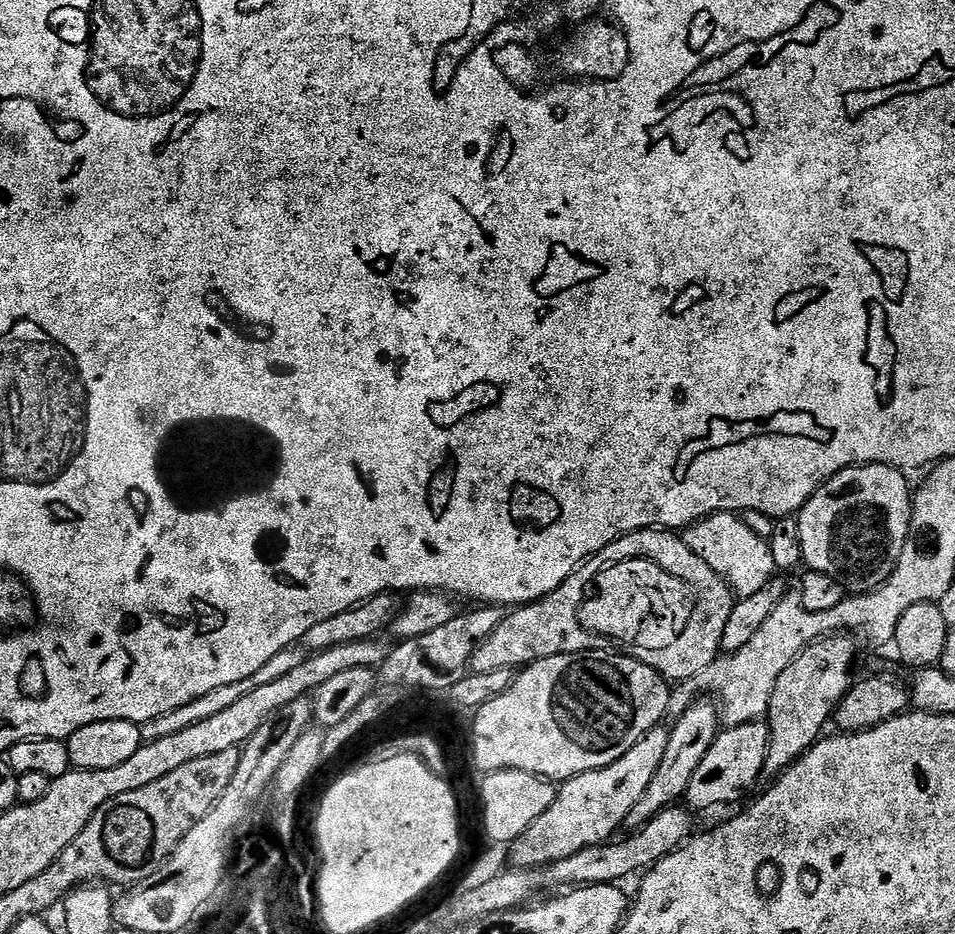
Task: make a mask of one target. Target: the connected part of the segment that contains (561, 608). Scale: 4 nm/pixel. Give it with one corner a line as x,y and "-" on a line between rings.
639,528
636,532
627,532
620,539
610,542
598,554
585,560
550,594
533,604
525,604
509,611
498,626
494,626
494,634
490,634
474,650
470,665
472,672
490,674
493,670
523,670
529,664
542,658
554,658
558,654
578,654
591,652
597,647
597,637
587,632
580,624
580,607
584,597
590,591
594,574
606,570
611,564
627,560
649,560
662,570
682,574
684,581
698,594
694,614
690,614
690,622
686,622
686,630
668,647
662,675
669,682
683,682
702,674
706,666
713,664
722,652
722,634
726,630
726,622
730,619
732,608
737,602
727,582
716,576
690,546
686,546
683,535
667,528

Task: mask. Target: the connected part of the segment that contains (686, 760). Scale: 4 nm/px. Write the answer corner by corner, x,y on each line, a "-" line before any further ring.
697,698
682,715
675,717
666,742
666,751
662,754
662,763
654,770
654,778
650,778
650,786
646,786
646,794
638,798
634,810
624,820
624,828
635,830
642,827
660,813
663,808
673,807
683,801
688,794
690,778
694,778
694,770
698,770
702,758
706,758
706,750
716,741
722,731
719,707
711,699

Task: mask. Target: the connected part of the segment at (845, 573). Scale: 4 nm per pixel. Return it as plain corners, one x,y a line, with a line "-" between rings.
857,464
843,468
838,475
827,480
798,513
804,564
811,571
840,581
841,588
852,594
873,592
885,584
898,566
898,558
902,558
902,546
906,546
912,521
914,496
910,488
908,492
908,480
904,476
907,475
901,469
885,464

